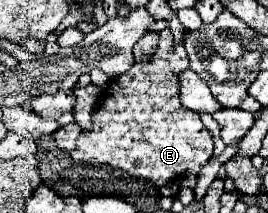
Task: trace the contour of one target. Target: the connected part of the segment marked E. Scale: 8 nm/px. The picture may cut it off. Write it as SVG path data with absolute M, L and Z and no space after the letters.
M170 28L162 30L160 42L156 46L156 54L150 64L134 64L126 74L110 80L104 86L102 106L92 114L92 130L78 136L72 158L92 166L110 166L116 170L124 170L132 176L146 178L156 186L164 186L186 172L200 174L204 164L212 156L214 140L212 134L204 128L200 116L184 108L180 102L180 86L178 86L180 72L188 68L190 68L190 60L184 48L184 38L178 44L174 44L172 30Z

